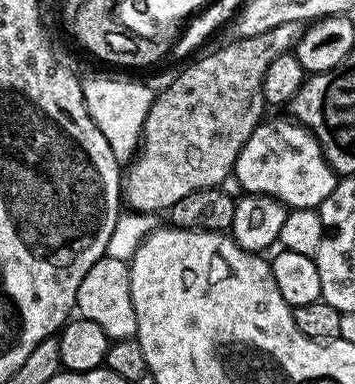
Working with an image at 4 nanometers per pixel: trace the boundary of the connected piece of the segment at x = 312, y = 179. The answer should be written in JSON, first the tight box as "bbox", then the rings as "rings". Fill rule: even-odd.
{"bbox":[234,117,338,210],"rings":[[[291,117],[272,118],[261,121],[255,132],[246,140],[242,152],[236,161],[234,182],[241,186],[244,194],[265,194],[276,198],[288,210],[315,210],[334,192],[338,175],[332,165],[326,160],[326,156],[320,147],[320,141],[299,122]]]}

